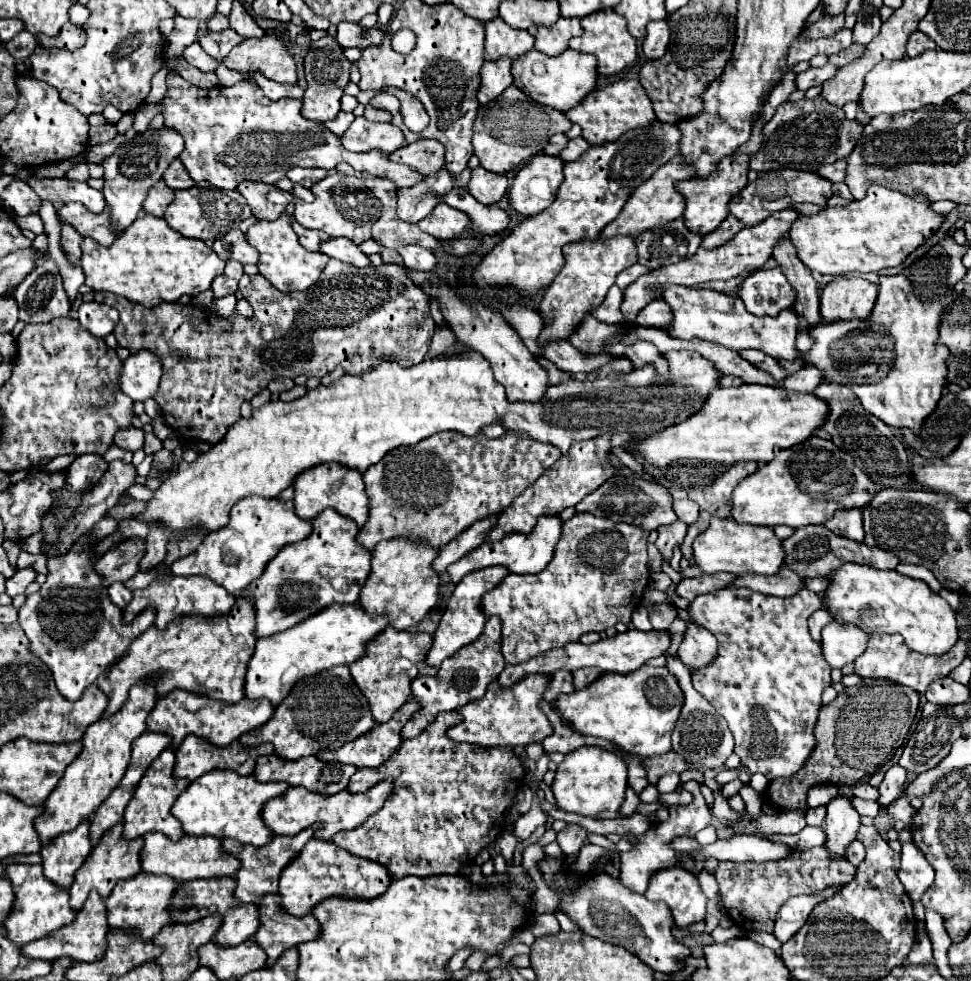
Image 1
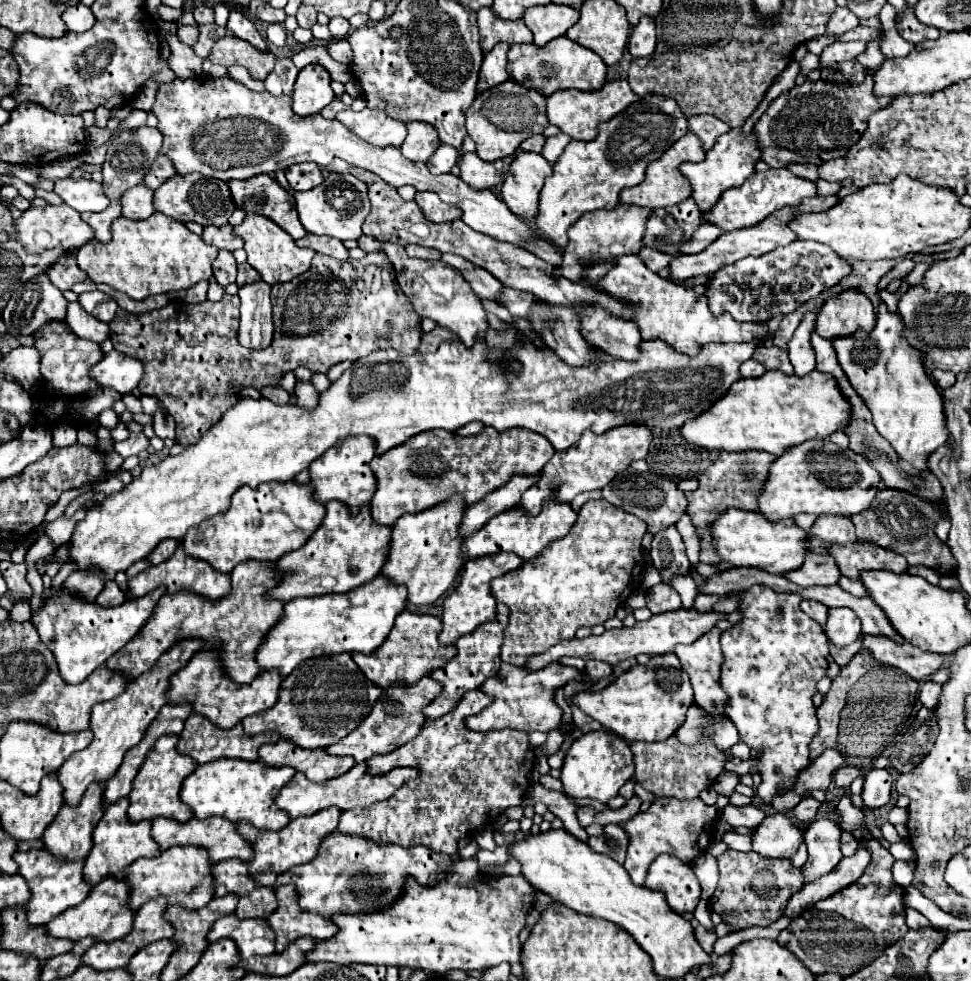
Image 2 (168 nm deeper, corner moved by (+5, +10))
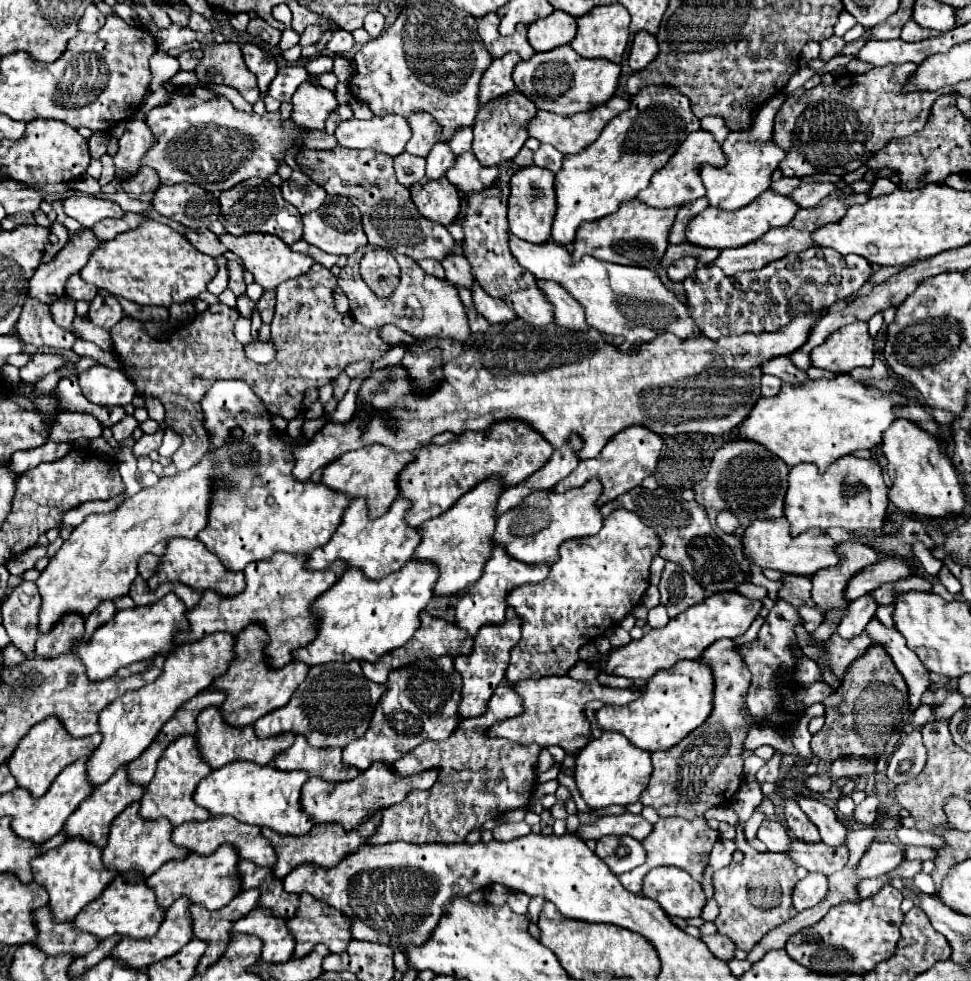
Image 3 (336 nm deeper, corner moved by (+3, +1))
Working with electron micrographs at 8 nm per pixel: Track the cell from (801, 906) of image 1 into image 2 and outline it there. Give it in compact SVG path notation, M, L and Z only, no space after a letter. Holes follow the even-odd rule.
M860 842L856 854L850 858L842 858L834 872L822 876L822 880L816 880L814 884L806 884L802 888L802 892L796 892L790 898L790 904L784 912L784 916L796 918L802 912L804 904L814 904L818 900L832 896L834 892L850 886L852 882L856 882L864 874L866 864L870 864L870 860L872 860L872 854L870 854L866 842Z

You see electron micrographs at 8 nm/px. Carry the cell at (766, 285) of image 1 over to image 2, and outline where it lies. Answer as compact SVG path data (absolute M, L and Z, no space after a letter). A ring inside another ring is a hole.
M796 240L788 246L778 246L766 256L750 256L746 260L738 260L738 264L722 268L710 278L706 298L714 316L726 312L736 322L766 322L774 316L796 312L798 306L836 286L850 272L850 262L840 258L830 246L814 240Z

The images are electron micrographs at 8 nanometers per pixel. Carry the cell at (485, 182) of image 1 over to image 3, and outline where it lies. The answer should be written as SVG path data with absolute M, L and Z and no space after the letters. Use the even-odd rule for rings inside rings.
M462 153L456 157L456 165L446 173L448 181L452 185L456 185L458 191L462 193L474 193L480 189L486 189L484 181L482 181L482 171L484 167L476 161L474 153Z

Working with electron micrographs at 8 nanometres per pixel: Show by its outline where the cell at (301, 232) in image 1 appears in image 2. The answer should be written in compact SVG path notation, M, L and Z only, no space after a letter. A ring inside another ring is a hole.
M268 174L252 176L248 180L230 180L228 186L236 208L244 210L246 214L268 216L282 230L286 230L294 240L306 236L296 214L294 196L286 192Z

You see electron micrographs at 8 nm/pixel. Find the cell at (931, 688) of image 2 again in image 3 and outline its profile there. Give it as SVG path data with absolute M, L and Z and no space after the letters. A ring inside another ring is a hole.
M920 705L916 711L914 711L914 719L912 719L912 725L914 727L922 727L924 723L932 721L934 719L934 707L932 705Z

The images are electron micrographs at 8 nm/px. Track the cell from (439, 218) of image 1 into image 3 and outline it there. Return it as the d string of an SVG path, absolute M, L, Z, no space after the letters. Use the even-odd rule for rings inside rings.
M442 177L440 181L428 181L428 179L422 181L426 183L414 183L410 187L412 201L420 211L420 215L444 227L454 223L460 211L460 195L454 189L454 185L446 181L446 177Z

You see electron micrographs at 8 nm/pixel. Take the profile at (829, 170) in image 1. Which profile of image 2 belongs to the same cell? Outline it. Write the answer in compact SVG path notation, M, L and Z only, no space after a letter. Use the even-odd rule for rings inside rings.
M790 164L788 169L798 178L818 180L818 166L814 166L814 164Z

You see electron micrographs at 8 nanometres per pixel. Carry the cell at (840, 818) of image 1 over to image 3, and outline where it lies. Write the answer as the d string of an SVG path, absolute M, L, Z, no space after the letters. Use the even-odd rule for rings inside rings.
M808 873L802 881L796 883L792 893L796 911L804 911L818 905L826 897L826 893L828 893L828 877L824 877L822 873Z

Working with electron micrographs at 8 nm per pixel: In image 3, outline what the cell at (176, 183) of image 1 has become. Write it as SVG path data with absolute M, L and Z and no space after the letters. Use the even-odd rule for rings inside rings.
M140 167L136 177L130 177L128 181L124 181L122 189L132 197L132 199L140 199L140 201L152 201L156 189L160 187L160 177L156 177L154 169L148 167Z

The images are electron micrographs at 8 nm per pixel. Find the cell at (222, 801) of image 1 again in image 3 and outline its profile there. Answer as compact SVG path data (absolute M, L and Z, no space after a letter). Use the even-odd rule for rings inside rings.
M236 761L204 777L194 791L194 803L204 807L212 817L230 815L242 823L268 827L280 835L304 835L314 825L308 815L300 813L300 787L306 779L304 771L288 773L272 765Z

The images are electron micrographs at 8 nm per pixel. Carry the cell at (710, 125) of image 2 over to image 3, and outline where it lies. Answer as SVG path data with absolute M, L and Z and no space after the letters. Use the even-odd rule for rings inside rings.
M710 115L710 117L704 117L700 123L702 123L702 129L708 131L708 133L712 133L714 139L716 139L720 145L724 143L724 139L726 139L728 133L730 133L728 127L724 125L724 121L722 121L720 117L712 117L712 115Z

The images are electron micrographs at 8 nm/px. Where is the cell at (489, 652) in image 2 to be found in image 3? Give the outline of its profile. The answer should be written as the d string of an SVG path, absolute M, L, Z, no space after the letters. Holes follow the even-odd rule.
M512 607L506 609L506 623L502 625L484 625L478 635L474 637L474 647L468 657L456 657L454 659L454 669L462 677L462 699L460 699L460 709L458 717L468 719L476 717L486 711L486 703L492 697L494 689L498 683L504 679L506 665L510 659L510 649L520 641L520 617L514 613Z

